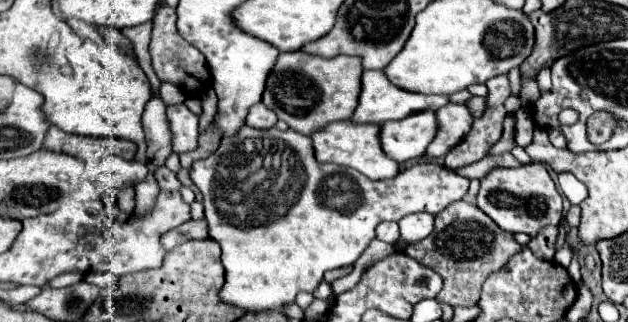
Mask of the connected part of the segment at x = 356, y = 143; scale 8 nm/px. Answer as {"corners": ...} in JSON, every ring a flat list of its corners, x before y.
{"corners":[[350,120,330,122,328,126,324,126,322,130,312,134,314,156,318,162,332,162,332,164,354,168,370,180,392,178,394,174,398,174,398,164,394,160,386,158,386,154,382,152,380,142,378,142,378,130,380,130,380,126,372,126,372,124,360,124,358,126]]}

